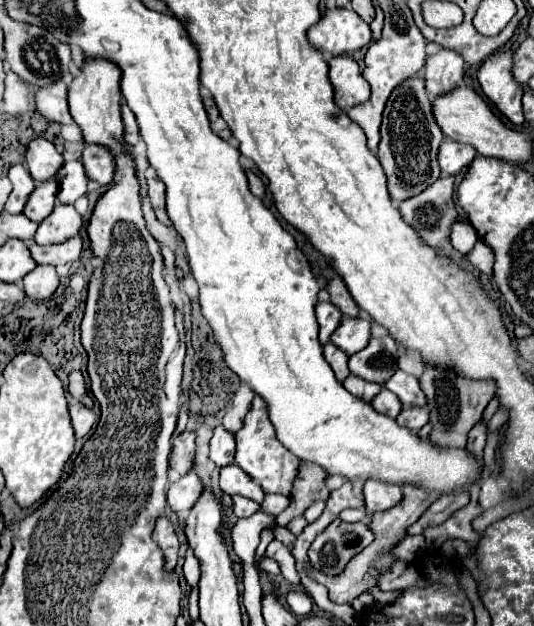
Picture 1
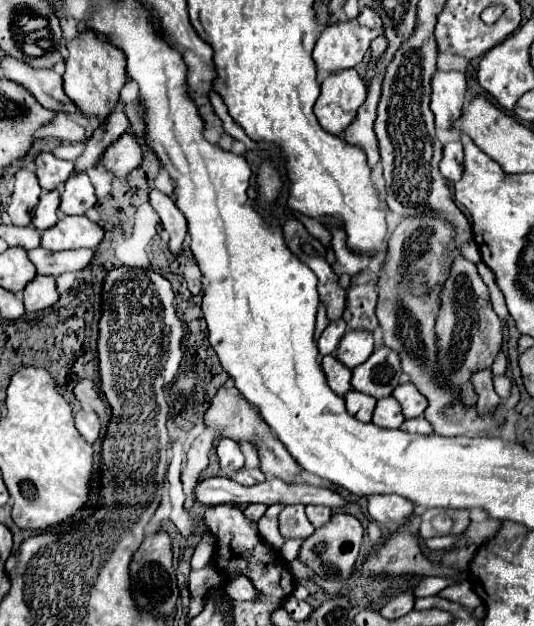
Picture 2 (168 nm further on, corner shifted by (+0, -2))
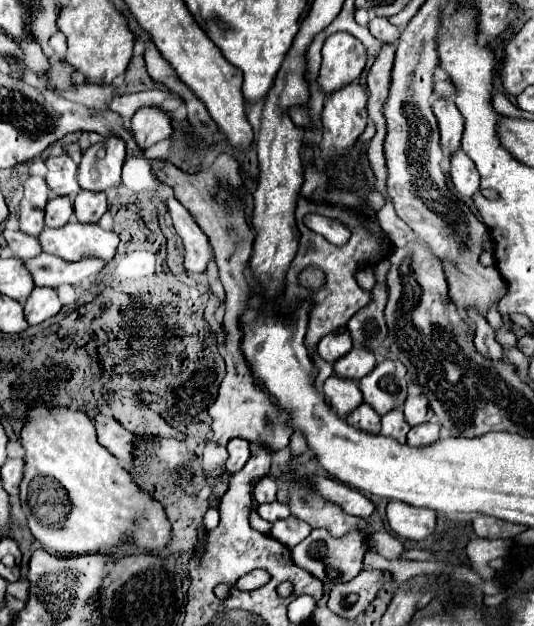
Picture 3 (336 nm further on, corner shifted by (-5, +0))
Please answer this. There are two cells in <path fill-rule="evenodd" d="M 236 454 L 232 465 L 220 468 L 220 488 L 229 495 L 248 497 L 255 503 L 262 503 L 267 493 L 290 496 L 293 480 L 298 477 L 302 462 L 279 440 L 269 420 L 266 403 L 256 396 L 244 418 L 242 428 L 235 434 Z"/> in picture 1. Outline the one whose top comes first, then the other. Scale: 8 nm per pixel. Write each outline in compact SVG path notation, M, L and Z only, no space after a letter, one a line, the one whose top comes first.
M261 397L254 398L251 408L244 418L242 428L235 434L235 442L235 464L246 471L253 481L259 483L265 494L278 493L290 496L293 480L298 477L299 466L302 462L279 440L276 440L276 432L269 420L267 405Z
M235 462L232 465L220 468L220 486L223 492L231 496L248 497L248 499L259 503L259 505L265 498L261 485L253 481L253 478Z

